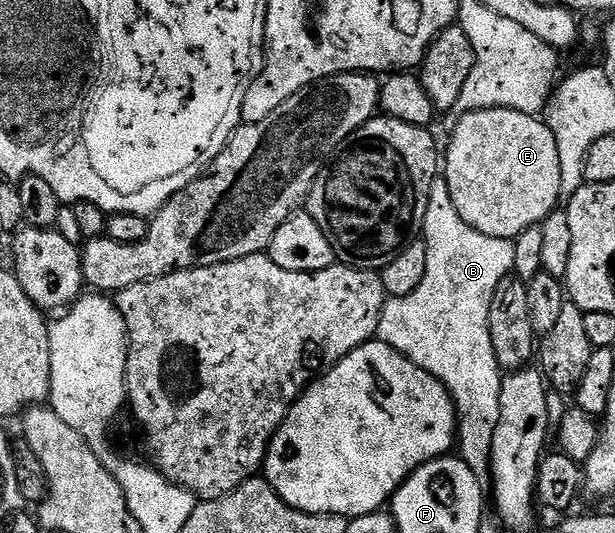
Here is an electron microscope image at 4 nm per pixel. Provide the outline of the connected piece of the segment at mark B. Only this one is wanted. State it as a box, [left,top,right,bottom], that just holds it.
[377,177,513,485]

